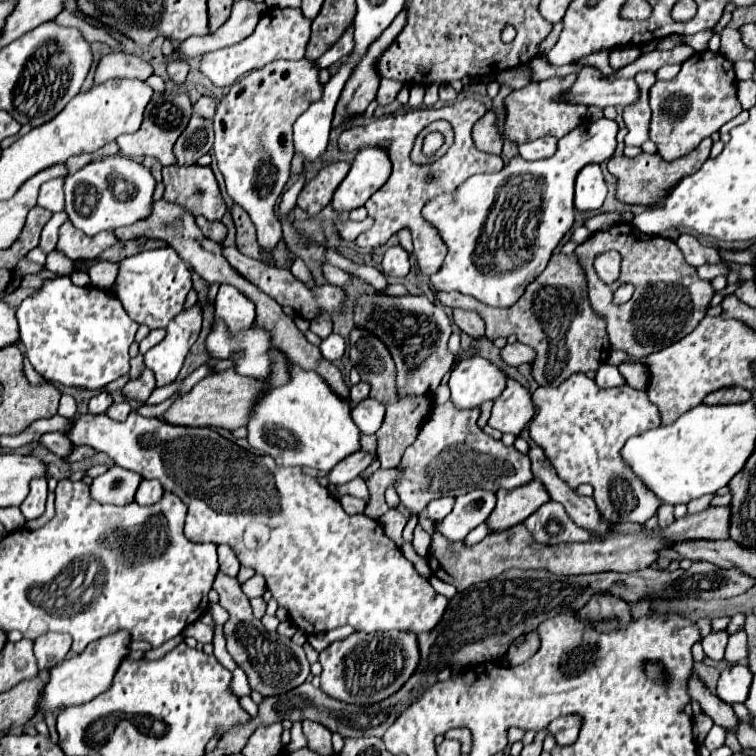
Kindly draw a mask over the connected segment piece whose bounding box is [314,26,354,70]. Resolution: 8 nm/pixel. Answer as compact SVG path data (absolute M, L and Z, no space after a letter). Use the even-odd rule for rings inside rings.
M352 26L348 28L348 32L344 32L344 36L322 56L314 62L316 68L330 68L332 64L336 64L338 60L342 60L344 56L348 56L352 52L352 46L354 46L354 40L352 40Z

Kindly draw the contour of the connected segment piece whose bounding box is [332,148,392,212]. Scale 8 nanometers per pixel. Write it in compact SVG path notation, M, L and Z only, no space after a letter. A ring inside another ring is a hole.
M362 148L338 190L332 204L338 212L350 212L364 206L364 202L388 180L392 162L384 148Z

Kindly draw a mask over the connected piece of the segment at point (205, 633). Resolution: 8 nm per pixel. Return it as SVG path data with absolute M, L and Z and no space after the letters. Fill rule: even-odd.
M196 620L194 624L190 624L190 626L186 626L182 630L182 636L194 636L198 642L208 644L208 642L212 642L214 632L210 632L210 628L206 628L206 624L202 624L200 620Z

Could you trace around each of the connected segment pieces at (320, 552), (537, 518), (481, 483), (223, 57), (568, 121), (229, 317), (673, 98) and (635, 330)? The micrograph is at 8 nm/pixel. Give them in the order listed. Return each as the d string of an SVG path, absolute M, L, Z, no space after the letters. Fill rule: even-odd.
M132 410L128 414L128 418L124 422L114 422L110 420L106 414L80 414L78 418L74 416L74 422L70 426L70 430L66 432L66 436L70 438L70 442L74 446L90 446L98 452L104 452L108 454L116 466L120 468L126 468L126 470L132 470L132 472L138 472L142 478L156 478L160 480L162 488L168 490L168 492L174 492L186 506L188 506L188 516L186 516L186 538L188 540L194 540L194 542L214 542L214 544L228 544L234 554L238 556L240 564L242 566L250 566L254 568L258 574L262 574L266 578L266 586L268 590L272 592L272 596L278 600L278 606L284 606L288 612L290 612L290 618L292 622L308 632L308 634L318 634L318 632L328 632L328 630L334 630L334 628L340 628L340 626L354 626L356 630L364 630L364 632L376 632L376 630L392 630L392 628L398 628L398 630L410 630L410 632L426 632L430 628L434 628L434 624L438 624L438 620L442 618L442 612L446 610L446 604L448 604L448 598L440 596L434 592L434 588L430 586L430 582L426 578L422 578L416 568L412 566L412 562L408 562L400 548L384 534L384 528L380 526L380 522L376 520L370 520L366 518L364 514L346 514L340 506L340 502L322 486L318 484L316 478L310 478L306 476L300 468L282 468L274 462L272 456L254 456L252 452L240 448L238 444L222 438L218 432L214 432L212 428L174 428L174 426L168 426L168 424L162 424L162 420L158 418L144 418L140 416L136 410Z
M560 502L542 504L526 522L528 532L536 542L542 544L562 544L562 542L588 542L590 534L578 528L566 514Z
M452 400L434 408L430 420L426 420L422 432L418 434L418 440L406 448L398 464L402 478L394 484L394 488L400 496L400 504L404 504L412 512L424 512L428 502L436 498L456 498L476 488L510 490L532 480L528 456L484 434L484 430L476 424L478 416L480 406L460 410L452 404Z
M270 8L268 14L262 16L252 36L242 40L240 44L220 48L216 52L210 52L204 56L200 70L212 80L214 86L232 86L238 78L242 78L246 72L264 68L270 62L276 60L302 60L306 52L306 44L310 40L310 22L302 20L302 12L294 8Z
M568 74L564 78L548 78L542 82L534 82L528 84L520 90L514 90L508 98L506 98L506 136L514 142L526 142L526 140L534 140L538 136L556 136L562 138L568 132L572 132L578 124L582 124L586 120L586 106L570 106L570 104L554 104L554 100L550 102L550 96L558 96L558 92L566 92L566 88L570 88L570 84L574 82L576 74Z
M226 284L226 286L220 286L218 290L214 314L226 320L230 332L240 332L242 328L248 328L250 324L254 324L256 306L238 288Z
M698 52L690 56L674 80L658 80L650 90L650 140L658 146L664 160L676 160L692 152L704 138L712 136L740 114L736 98L736 74L730 60L720 52Z
M630 222L612 226L608 232L592 234L584 244L576 248L576 256L580 258L586 276L588 276L588 298L600 316L608 322L608 338L614 350L624 350L630 356L648 356L650 352L658 352L680 340L682 336L690 334L698 322L706 316L712 296L716 290L708 280L702 280L694 266L690 266L680 248L660 236L646 236L640 234ZM604 250L616 250L622 256L620 264L620 278L612 284L604 284L596 270L594 260ZM632 282L636 286L634 296L622 304L612 304L612 294L620 284Z

